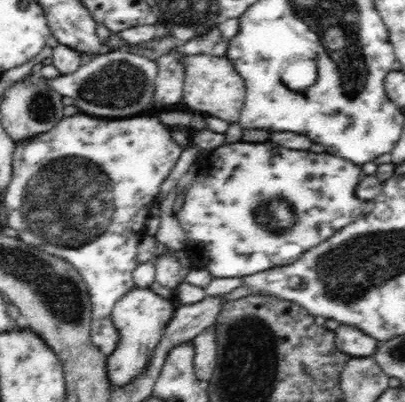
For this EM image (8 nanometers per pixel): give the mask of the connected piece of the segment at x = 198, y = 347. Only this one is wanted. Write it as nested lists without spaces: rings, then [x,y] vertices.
[[[215,328],[206,333],[200,333],[192,339],[194,347],[194,370],[197,378],[206,384],[211,381],[217,359],[217,340]]]

